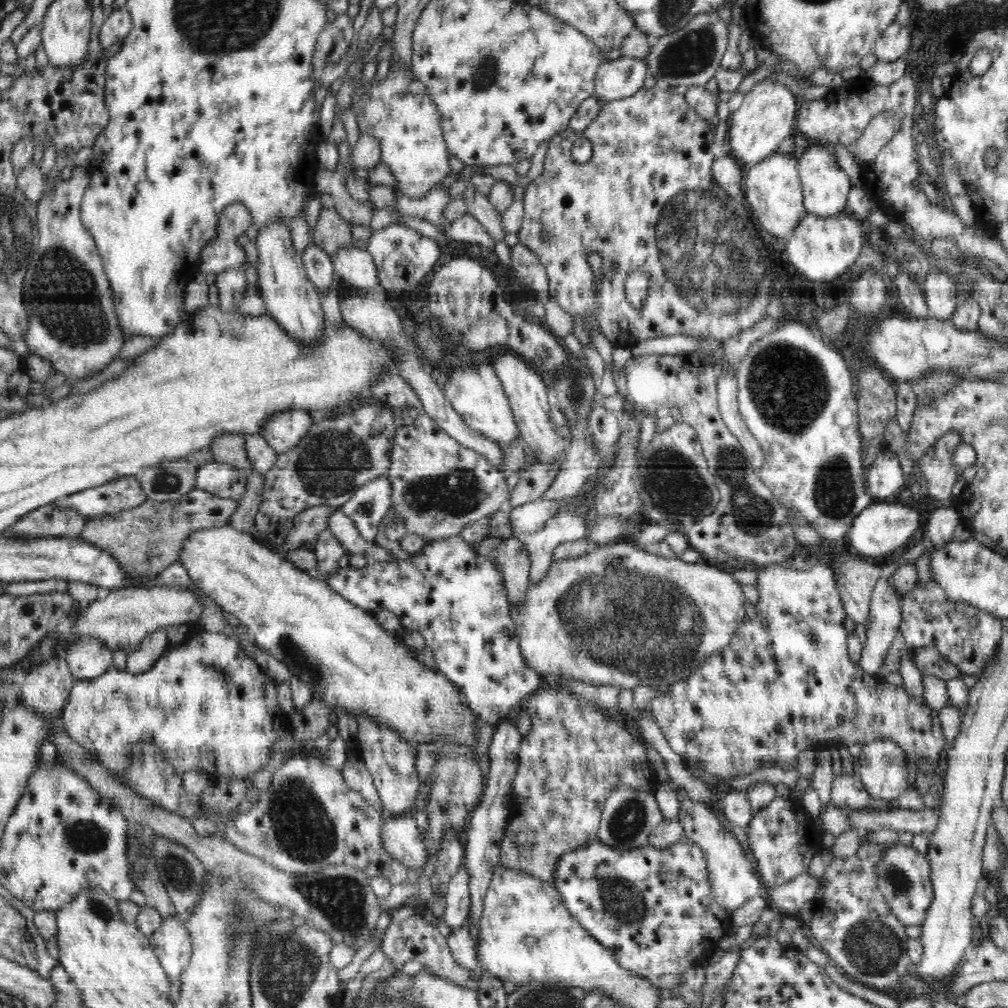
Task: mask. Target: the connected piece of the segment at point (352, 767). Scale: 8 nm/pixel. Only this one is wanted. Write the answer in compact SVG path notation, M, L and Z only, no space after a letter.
M350 756L341 771L348 787L360 792L376 810L382 810L382 801L380 802L381 798L376 790L374 779L359 757Z

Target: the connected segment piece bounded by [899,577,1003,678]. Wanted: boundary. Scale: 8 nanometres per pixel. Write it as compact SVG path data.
M934 577L926 584L916 581L914 588L901 598L900 632L906 646L916 648L934 647L952 665L957 666L959 678L964 674L982 676L984 667L992 660L1002 642L1001 620L967 604L955 602L944 593Z

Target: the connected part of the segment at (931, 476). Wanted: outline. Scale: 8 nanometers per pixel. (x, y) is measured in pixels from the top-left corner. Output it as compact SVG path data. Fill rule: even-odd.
M950 430L920 460L921 472L928 481L928 493L944 503L951 500L951 490L957 473L952 467L951 458L953 450L960 443L964 442L959 432Z

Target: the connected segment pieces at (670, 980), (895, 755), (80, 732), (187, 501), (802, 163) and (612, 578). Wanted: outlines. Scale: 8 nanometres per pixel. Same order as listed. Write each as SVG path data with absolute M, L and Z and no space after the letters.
M686 836L666 848L646 844L622 851L594 840L558 860L553 882L572 916L594 939L614 949L614 957L624 969L660 988L674 988L680 984L682 974L699 966L703 955L717 948L721 937L733 927L731 914L718 905L712 893L706 863L700 846Z
M890 739L871 740L861 748L855 762L866 791L870 796L886 801L890 806L893 806L897 798L909 787L912 778L908 773L906 753L900 745Z
M209 631L200 632L196 638L192 638L190 646L192 648L190 653L187 653L181 647L176 649L169 646L166 652L154 663L154 666L151 666L144 672L134 674L130 673L126 668L120 669L112 664L97 679L75 679L70 689L69 699L65 704L66 708L62 710L61 716L61 722L68 736L72 737L78 744L86 747L93 754L94 760L98 761L114 775L119 774L119 776L126 774L126 770L130 766L130 750L138 742L157 744L165 752L165 761L171 764L180 775L183 775L184 772L188 772L189 770L198 770L201 772L210 770L212 776L224 776L224 778L235 776L244 780L244 778L250 778L255 772L262 770L268 764L268 760L270 760L272 748L276 744L278 736L282 734L282 729L285 728L285 724L288 724L288 716L284 715L278 702L278 683L266 675L266 673L262 672L259 664L247 656L246 652L241 648L240 642L236 638L232 638L232 635L226 636L222 632L218 634Z
M198 488L178 500L158 502L147 498L134 508L87 520L81 530L81 538L110 553L130 577L155 579L177 561L179 550L191 532L228 524L238 503L238 500L220 498Z
M809 141L800 159L797 160L797 170L802 183L804 195L804 208L806 214L814 214L818 217L835 217L841 212L846 213L847 196L852 184L848 174L838 166L834 156L826 147L818 145L819 142Z
M620 540L612 544L597 546L593 551L588 551L579 557L566 557L552 561L546 572L546 576L538 584L528 584L524 602L520 606L510 607L510 619L514 623L514 632L517 642L520 643L520 651L526 666L541 675L561 676L561 678L575 678L586 684L594 686L610 685L620 688L644 686L659 686L662 691L669 689L669 686L680 679L685 679L700 664L708 660L710 656L718 656L720 650L724 650L732 636L736 634L738 626L746 618L744 610L744 593L740 589L738 580L734 580L728 569L720 568L714 564L700 562L690 564L676 557L662 557L650 553L640 547L636 547L632 540Z

